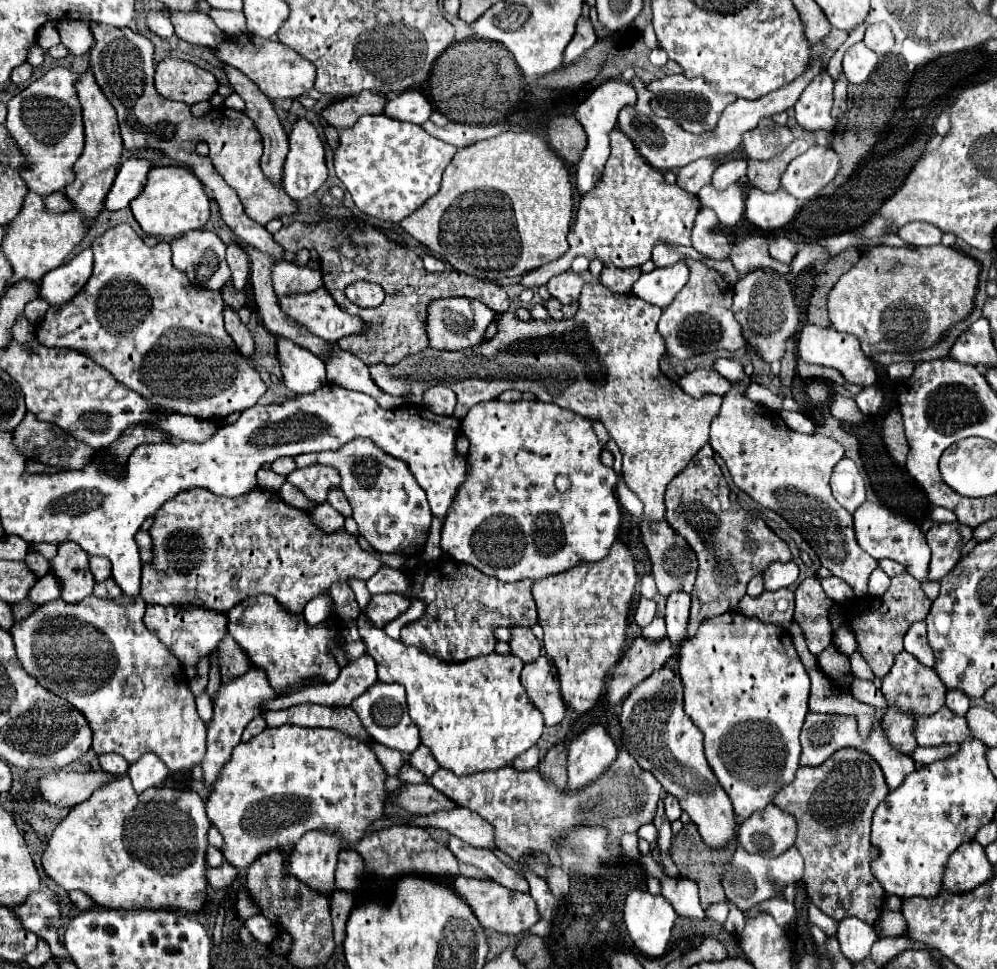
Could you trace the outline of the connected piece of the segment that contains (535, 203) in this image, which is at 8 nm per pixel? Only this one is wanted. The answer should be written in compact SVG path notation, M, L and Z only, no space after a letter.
M503 132L495 138L475 142L457 150L443 172L439 192L401 222L401 228L441 256L459 272L477 278L497 280L503 276L523 276L525 272L561 258L567 250L567 232L573 216L573 186L567 164L549 148L549 144L531 132Z

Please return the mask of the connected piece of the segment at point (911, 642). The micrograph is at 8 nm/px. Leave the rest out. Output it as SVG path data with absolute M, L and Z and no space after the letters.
M913 622L905 632L905 650L911 652L925 666L933 666L933 652L927 644L927 626L925 622Z

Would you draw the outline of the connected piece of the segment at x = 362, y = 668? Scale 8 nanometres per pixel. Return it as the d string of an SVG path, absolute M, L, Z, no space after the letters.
M363 654L361 658L341 668L339 676L333 682L309 686L303 688L301 692L275 698L273 702L269 702L269 710L281 710L303 702L323 706L351 706L351 702L363 692L367 692L375 682L377 682L377 666L369 654Z

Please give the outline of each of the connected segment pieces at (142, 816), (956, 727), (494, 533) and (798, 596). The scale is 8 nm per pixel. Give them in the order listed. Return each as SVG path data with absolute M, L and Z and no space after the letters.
M121 774L97 788L91 798L69 810L67 818L53 830L41 856L41 864L45 874L63 890L81 890L103 908L201 912L207 904L205 852L209 846L209 826L211 822L205 814L205 800L195 790L149 788L143 794L135 794L129 776Z
M947 706L927 718L917 722L917 742L919 746L941 746L941 744L963 744L973 738L971 728L965 718L957 718Z
M489 400L489 402L477 404L469 410L469 414L463 418L463 432L471 442L471 446L469 446L471 470L469 470L469 478L465 480L465 486L461 486L461 490L457 492L457 506L453 506L453 510L449 510L449 518L445 520L445 526L441 532L441 548L451 548L451 556L457 562L465 562L465 564L477 568L479 572L493 576L501 582L519 582L519 580L535 582L535 580L543 580L547 576L555 576L565 570L571 570L573 566L583 564L583 562L599 562L609 554L609 548L613 546L613 542L617 540L619 530L621 530L621 510L619 510L619 502L615 496L617 474L613 472L613 468L603 466L599 460L603 448L591 428L591 420L587 420L571 410L565 410L557 404L527 402L527 400L507 404L501 400Z
M815 576L805 578L795 590L795 620L801 624L807 646L815 656L831 644L833 628L827 616L833 604Z

